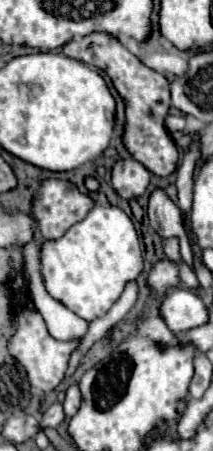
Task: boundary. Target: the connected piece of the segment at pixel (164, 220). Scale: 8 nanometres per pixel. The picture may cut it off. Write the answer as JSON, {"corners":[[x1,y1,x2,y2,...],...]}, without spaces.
{"corners":[[154,190,152,192,150,202,148,202,148,220,150,220,152,230,160,238,172,238,172,236,176,236,179,239,182,260,194,272,191,245,184,226,182,226,182,212,166,196,164,190]]}

